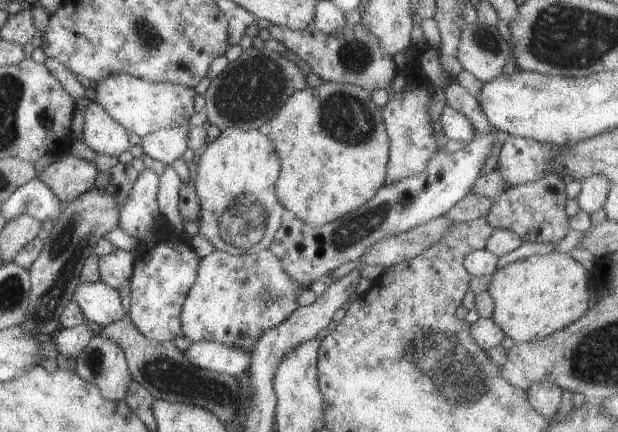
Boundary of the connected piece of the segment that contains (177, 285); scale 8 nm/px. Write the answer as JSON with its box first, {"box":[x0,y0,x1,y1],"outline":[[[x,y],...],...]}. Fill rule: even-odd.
{"box":[118,168,200,342],"outline":[[[144,168],[133,182],[129,193],[126,195],[122,206],[118,211],[118,227],[127,235],[138,239],[136,244],[135,257],[130,277],[129,297],[130,306],[128,311],[129,319],[133,325],[147,338],[156,342],[171,342],[175,336],[181,335],[180,311],[183,300],[195,281],[197,266],[200,258],[189,243],[187,243],[182,233],[176,236],[173,232],[167,239],[159,239],[159,232],[154,230],[155,219],[159,215],[157,205],[157,188],[159,177],[150,169]]]}

